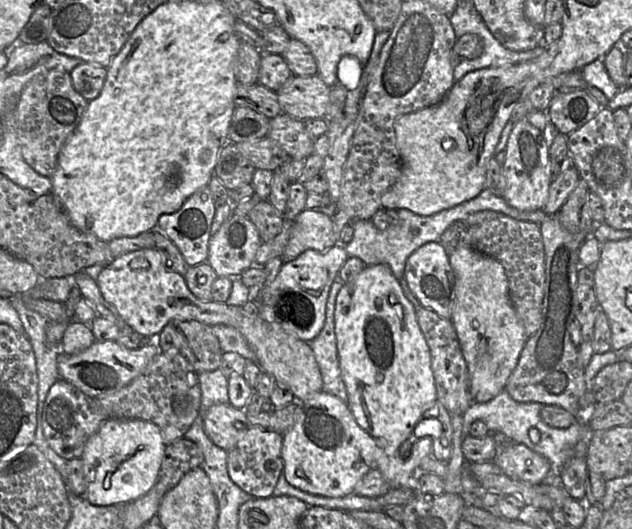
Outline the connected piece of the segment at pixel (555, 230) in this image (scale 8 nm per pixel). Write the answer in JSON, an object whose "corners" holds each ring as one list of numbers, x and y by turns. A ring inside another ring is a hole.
{"corners":[[549,215,540,225,545,253,545,285,544,298,541,310,541,322,539,329,528,337,521,351,518,364,509,377,505,390,518,402,537,402,542,404,557,405,576,416,580,406,579,401,588,391,588,383,585,379,585,367,582,365,577,346,572,343,569,327,575,319,576,313,576,290,578,271,581,267,579,262,579,248,588,238,587,234,572,234,559,222,556,215],[559,371,567,377,567,386,560,394,550,393,544,387,544,379,550,373]]}

